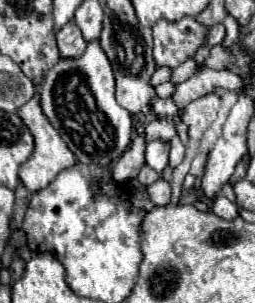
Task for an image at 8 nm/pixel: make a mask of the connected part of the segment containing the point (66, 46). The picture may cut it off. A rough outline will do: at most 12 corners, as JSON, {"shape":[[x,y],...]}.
{"shape":[[74,21],[56,35],[60,57],[80,57],[86,41]]}

